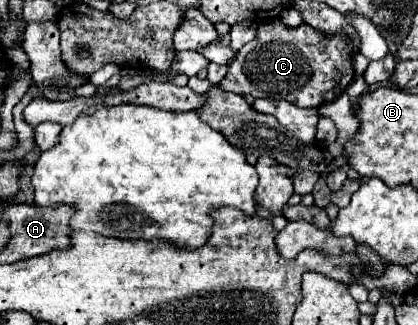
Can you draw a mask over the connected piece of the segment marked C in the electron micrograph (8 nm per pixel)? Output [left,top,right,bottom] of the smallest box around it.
[220,18,352,108]

